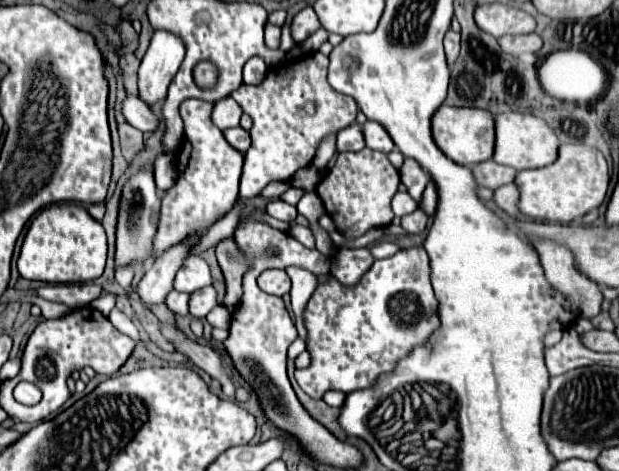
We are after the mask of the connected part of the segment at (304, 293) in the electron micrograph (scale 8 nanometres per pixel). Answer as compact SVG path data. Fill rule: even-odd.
M290 266L286 268L290 280L292 280L292 310L296 314L296 318L302 318L304 310L306 310L306 302L310 300L314 288L316 288L316 276L300 266Z

